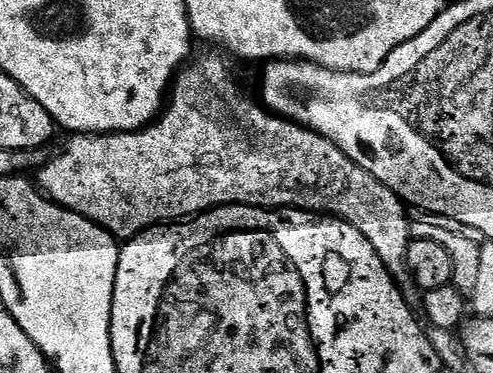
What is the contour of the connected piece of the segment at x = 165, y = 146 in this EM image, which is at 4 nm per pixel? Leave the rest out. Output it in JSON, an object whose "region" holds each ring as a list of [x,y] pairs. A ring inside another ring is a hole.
{"region":[[[221,52],[202,53],[198,58],[187,60],[186,64],[178,70],[172,88],[168,93],[168,100],[164,105],[164,112],[153,123],[145,129],[136,129],[132,133],[104,133],[101,135],[74,135],[69,139],[70,142],[63,147],[59,153],[55,152],[53,157],[37,170],[36,184],[51,201],[61,205],[64,209],[71,209],[73,213],[79,213],[81,217],[86,217],[93,225],[99,225],[105,229],[111,237],[115,239],[129,239],[137,237],[138,234],[146,232],[148,229],[161,226],[163,223],[174,223],[179,219],[190,219],[195,215],[201,215],[211,209],[217,209],[224,205],[252,205],[255,207],[293,207],[313,211],[318,215],[333,215],[339,221],[346,221],[352,227],[356,227],[372,243],[372,247],[380,255],[384,267],[395,279],[402,279],[407,276],[406,256],[408,255],[411,236],[411,218],[406,215],[407,206],[398,194],[393,193],[387,185],[382,185],[368,171],[364,171],[360,166],[348,159],[344,151],[336,147],[324,135],[320,135],[314,129],[305,129],[297,121],[288,121],[277,113],[267,111],[257,100],[249,101],[242,94],[240,86],[234,82],[234,73],[230,70],[230,65],[225,61],[227,58]]]}

